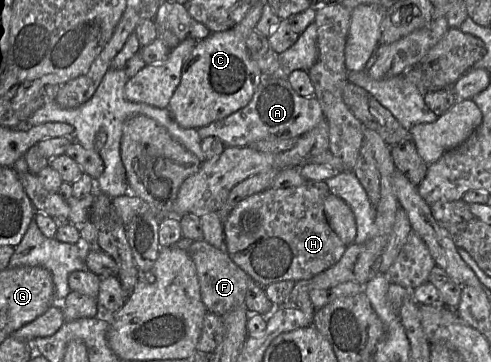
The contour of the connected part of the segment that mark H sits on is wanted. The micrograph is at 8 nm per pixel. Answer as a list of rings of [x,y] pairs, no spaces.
[[[313,180],[298,187],[268,188],[243,199],[223,221],[224,249],[262,287],[281,281],[310,280],[335,265],[347,248],[326,218],[324,201],[329,194],[325,181]]]

